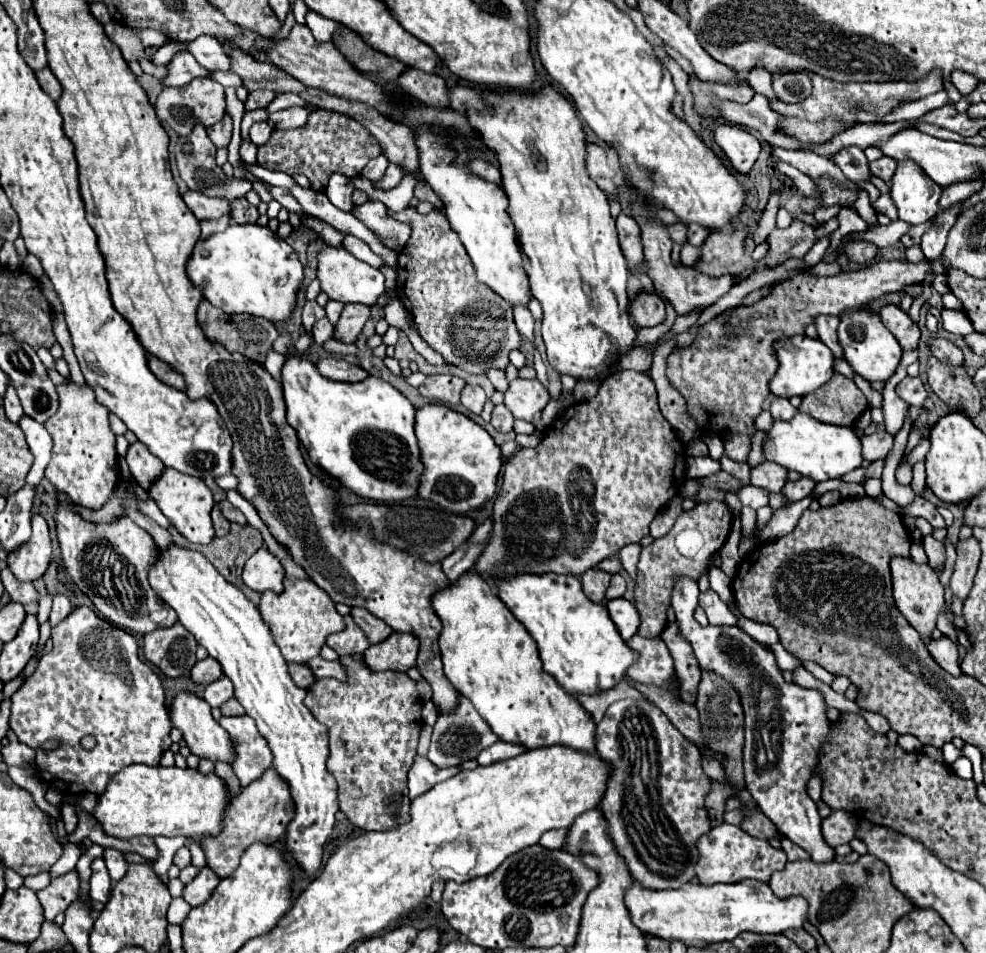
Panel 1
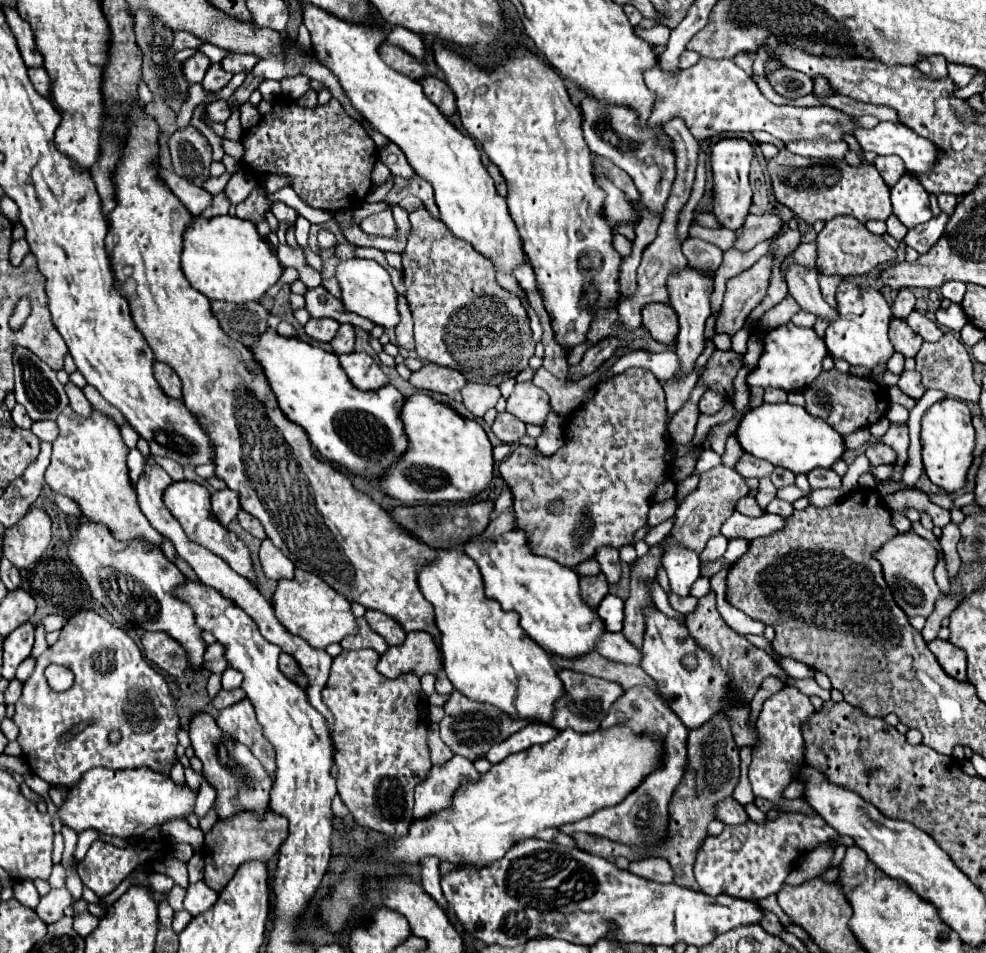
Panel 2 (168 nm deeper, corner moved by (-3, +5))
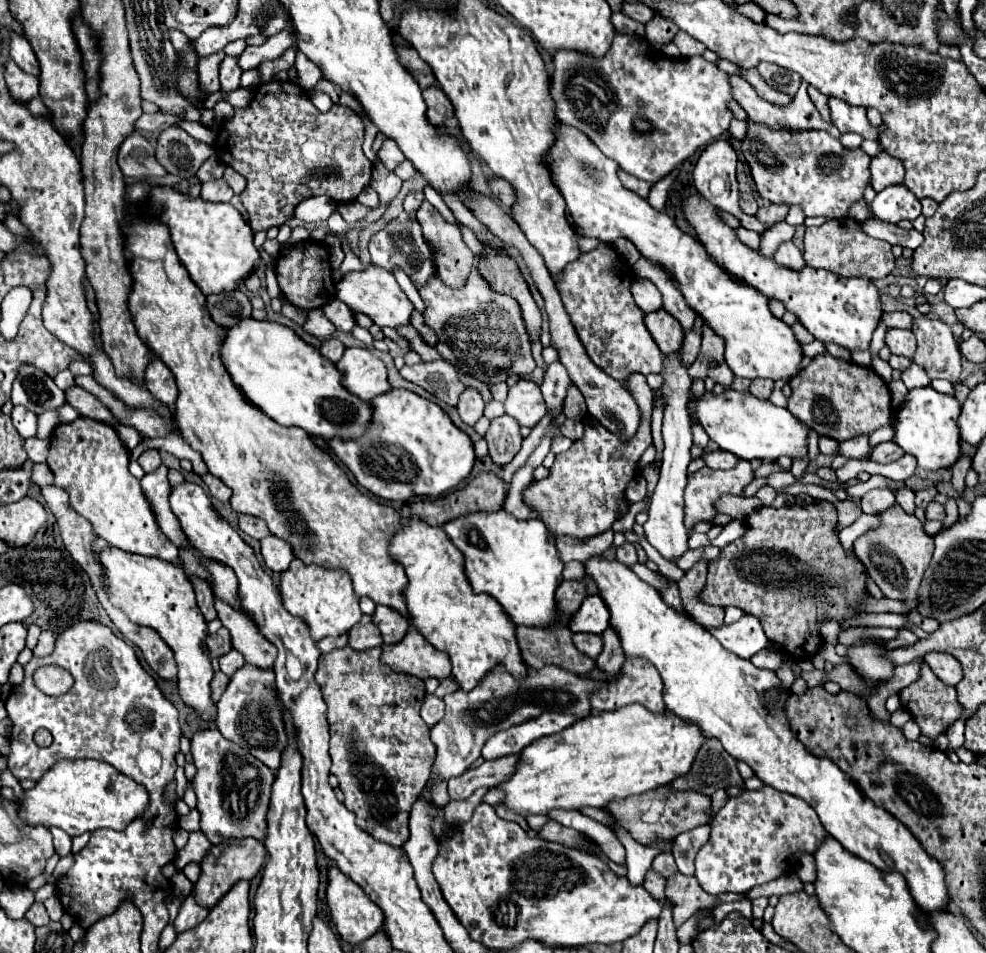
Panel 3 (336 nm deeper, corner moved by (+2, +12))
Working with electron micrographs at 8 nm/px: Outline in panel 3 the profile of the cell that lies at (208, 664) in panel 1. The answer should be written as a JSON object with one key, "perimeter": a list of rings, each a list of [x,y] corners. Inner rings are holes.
{"perimeter":[[[221,627],[217,633],[207,637],[207,649],[209,649],[209,657],[221,657],[223,653],[231,651],[231,635],[225,627]]]}

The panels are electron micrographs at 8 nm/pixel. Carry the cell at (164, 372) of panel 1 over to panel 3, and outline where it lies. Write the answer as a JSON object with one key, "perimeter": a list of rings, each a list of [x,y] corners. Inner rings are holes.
{"perimeter":[[[155,357],[147,369],[145,369],[145,377],[143,377],[145,387],[153,393],[155,399],[159,399],[161,403],[173,407],[175,399],[177,399],[177,385],[173,379],[171,369],[159,359]]]}

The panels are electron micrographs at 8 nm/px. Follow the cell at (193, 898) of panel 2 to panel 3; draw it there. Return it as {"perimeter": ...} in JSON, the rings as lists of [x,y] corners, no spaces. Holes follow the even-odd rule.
{"perimeter":[[[189,893],[189,895],[185,897],[181,909],[179,909],[177,919],[173,921],[173,923],[175,923],[175,929],[177,929],[179,933],[181,933],[181,931],[187,931],[187,929],[199,925],[199,921],[203,921],[203,919],[207,917],[207,913],[209,913],[209,909],[203,907],[203,905],[199,905],[199,903],[195,901],[195,893]]]}

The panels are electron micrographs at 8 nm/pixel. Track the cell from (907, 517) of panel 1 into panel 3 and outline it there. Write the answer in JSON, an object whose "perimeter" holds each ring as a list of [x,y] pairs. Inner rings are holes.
{"perimeter":[[[931,501],[925,509],[925,517],[927,519],[937,519],[937,521],[943,521],[945,519],[945,507],[937,501]]]}

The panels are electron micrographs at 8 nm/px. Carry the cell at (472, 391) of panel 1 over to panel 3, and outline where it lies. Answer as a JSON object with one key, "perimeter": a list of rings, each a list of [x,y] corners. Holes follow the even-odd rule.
{"perimeter":[[[465,387],[465,391],[459,397],[459,403],[457,403],[457,411],[459,411],[461,419],[467,425],[475,425],[477,419],[483,415],[483,407],[485,407],[485,401],[483,401],[479,389]]]}

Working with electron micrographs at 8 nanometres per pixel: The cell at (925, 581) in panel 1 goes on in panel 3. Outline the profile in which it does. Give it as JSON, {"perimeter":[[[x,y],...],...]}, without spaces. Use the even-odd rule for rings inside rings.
{"perimeter":[[[897,503],[887,511],[883,511],[881,517],[883,517],[881,527],[861,535],[855,541],[853,551],[859,557],[859,561],[863,561],[869,577],[877,583],[877,587],[883,591],[885,597],[901,599],[915,609],[923,573],[933,557],[933,539],[925,533],[923,523],[915,515],[907,515]]]}

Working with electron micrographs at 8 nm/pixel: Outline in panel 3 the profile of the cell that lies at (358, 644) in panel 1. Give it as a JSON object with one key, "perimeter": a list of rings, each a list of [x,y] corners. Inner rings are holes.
{"perimeter":[[[363,615],[363,619],[349,631],[349,647],[351,649],[369,649],[369,647],[381,647],[383,639],[379,629],[373,625],[369,615]]]}

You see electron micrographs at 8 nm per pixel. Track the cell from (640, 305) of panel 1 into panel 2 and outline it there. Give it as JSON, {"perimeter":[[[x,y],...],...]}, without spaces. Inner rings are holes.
{"perimeter":[[[646,304],[642,308],[642,324],[648,328],[650,336],[662,344],[674,344],[678,332],[676,312],[664,304]]]}

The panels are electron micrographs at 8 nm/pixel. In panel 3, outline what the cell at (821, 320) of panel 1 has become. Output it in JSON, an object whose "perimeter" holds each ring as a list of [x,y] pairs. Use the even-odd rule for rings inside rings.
{"perimeter":[[[783,243],[777,253],[775,253],[775,261],[781,265],[781,267],[787,267],[787,269],[793,269],[793,271],[801,271],[805,267],[805,259],[803,259],[803,253],[795,247],[795,243]]]}

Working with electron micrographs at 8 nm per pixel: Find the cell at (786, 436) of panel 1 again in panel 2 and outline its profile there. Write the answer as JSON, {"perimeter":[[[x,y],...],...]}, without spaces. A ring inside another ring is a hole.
{"perimeter":[[[762,404],[746,410],[736,432],[740,448],[746,454],[768,460],[794,474],[808,474],[814,468],[830,468],[844,454],[844,438],[824,420],[810,416],[802,406]]]}

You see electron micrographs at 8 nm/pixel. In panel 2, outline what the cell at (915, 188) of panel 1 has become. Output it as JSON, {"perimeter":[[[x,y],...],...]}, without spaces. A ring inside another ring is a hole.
{"perimeter":[[[904,174],[890,192],[892,192],[892,214],[906,228],[914,228],[932,218],[928,206],[928,192],[924,192],[922,184],[916,178]]]}

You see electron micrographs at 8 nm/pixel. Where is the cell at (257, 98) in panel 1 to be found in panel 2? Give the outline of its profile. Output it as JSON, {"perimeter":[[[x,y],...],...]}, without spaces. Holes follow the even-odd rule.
{"perimeter":[[[244,104],[242,106],[242,126],[244,129],[252,128],[254,124],[252,122],[258,122],[258,118],[260,118],[260,114],[256,112],[256,108],[252,106],[252,104]]]}

